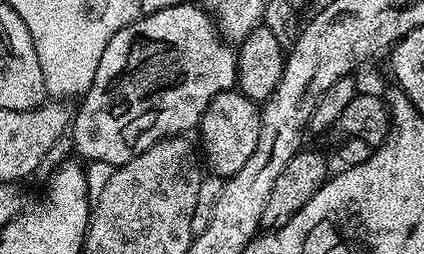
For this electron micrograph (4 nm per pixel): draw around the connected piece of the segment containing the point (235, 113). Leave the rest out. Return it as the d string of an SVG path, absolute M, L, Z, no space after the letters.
M237 89L223 90L212 99L209 107L203 113L199 132L201 131L203 141L201 155L204 164L207 169L210 168L208 170L214 176L224 179L231 177L241 170L249 156L253 155L260 135L260 115L258 104Z

